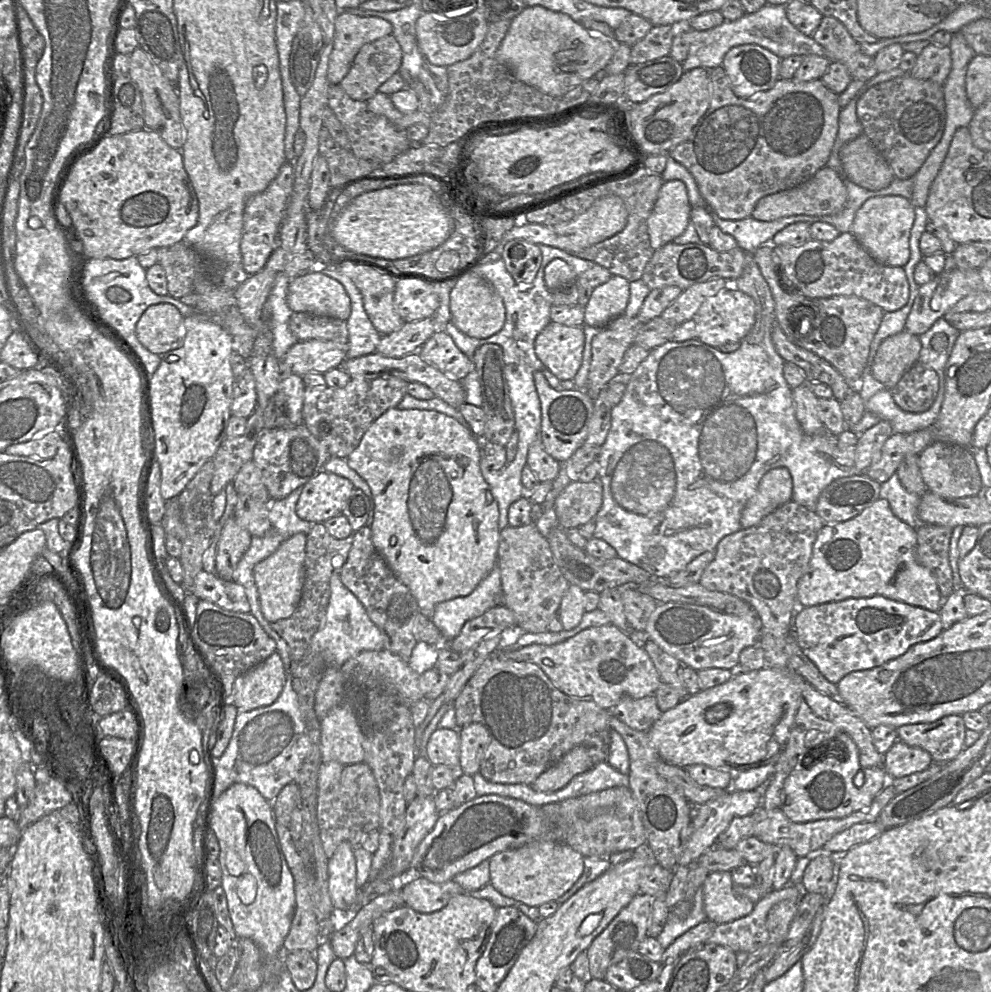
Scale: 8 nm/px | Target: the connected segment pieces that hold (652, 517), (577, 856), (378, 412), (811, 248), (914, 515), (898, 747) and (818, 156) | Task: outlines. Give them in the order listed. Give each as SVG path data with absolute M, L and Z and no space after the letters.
M753 255L743 274L733 281L733 286L749 295L756 305L756 319L751 331L740 342L740 347L733 353L723 353L718 348L709 346L698 339L684 342L670 341L650 350L649 355L631 374L629 383L620 400L611 413L611 427L597 460L600 463L598 477L603 487L602 506L595 516L594 537L602 539L612 546L619 558L628 561L657 578L668 578L675 572L683 570L688 563L707 551L716 550L718 543L727 535L739 531L740 518L747 502L756 493L759 483L766 472L772 468L787 468L792 477L794 502L815 511L822 491L834 480L862 474L855 465L855 447L840 446L838 436L827 432L818 436L805 434L796 418L792 388L783 375L785 361L777 353L772 342L772 330L776 324L775 302L771 290L761 274Z
M534 840L498 852L489 860L490 884L502 895L535 907L560 898L575 884L584 870L583 855L567 844L550 840Z
M380 377L370 381L367 405L373 414L373 421L399 404L407 394L408 384L397 377Z
M840 233L830 242L810 238L801 246L773 246L773 250L783 284L790 292L800 293L809 299L856 296L880 307L885 313L898 311L908 302L910 288L903 267L879 263L870 256L851 233Z
M897 473L881 483L880 499L886 499L894 515L912 528L917 529L925 524L918 515L920 496L908 492Z
M899 739L883 756L883 768L888 779L899 779L926 770L932 763L931 755Z
M722 66L708 69L708 74L711 82L711 100L708 110L692 129L689 136L666 154L691 173L697 183L700 194L705 200L706 207L715 216L723 220L740 220L750 217L756 203L762 197L794 188L810 179L819 169L827 166L826 164L838 133L841 106L839 105L838 94L828 89L820 79L802 82L797 81L794 77L792 79L779 78L771 89L750 98L739 98L733 92L730 79Z

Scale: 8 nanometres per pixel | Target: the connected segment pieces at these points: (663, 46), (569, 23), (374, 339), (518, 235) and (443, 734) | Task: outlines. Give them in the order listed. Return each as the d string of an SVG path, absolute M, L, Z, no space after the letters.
M686 24L654 26L647 35L631 46L631 65L643 64L669 56L672 41L678 29L688 28Z
M527 6L511 22L496 59L521 82L550 96L562 96L602 71L615 51L615 39L588 31L569 15Z
M331 267L319 271L340 282L351 301L351 313L346 320L348 327L347 359L358 358L376 352L382 335L370 321L363 304L363 296L353 281Z
M605 195L597 199L584 212L567 222L548 226L535 223L527 223L519 227L514 226L502 236L500 245L505 245L514 239L522 239L533 244L544 244L575 253L621 232L627 223L627 218L628 211L621 198L616 195Z
M437 728L430 736L424 755L433 764L459 766L460 736L455 729Z

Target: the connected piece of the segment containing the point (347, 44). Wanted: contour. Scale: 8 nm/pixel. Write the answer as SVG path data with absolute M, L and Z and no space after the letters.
M344 12L335 20L333 48L329 56L327 78L331 85L339 84L349 72L353 60L359 50L367 43L373 42L392 33L391 23L375 16L362 16Z

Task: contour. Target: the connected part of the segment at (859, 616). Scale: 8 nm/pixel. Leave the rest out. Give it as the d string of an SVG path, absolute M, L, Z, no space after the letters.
M872 596L798 607L792 630L803 653L829 682L837 684L851 672L872 669L901 656L911 646L935 638L944 628L939 612Z

